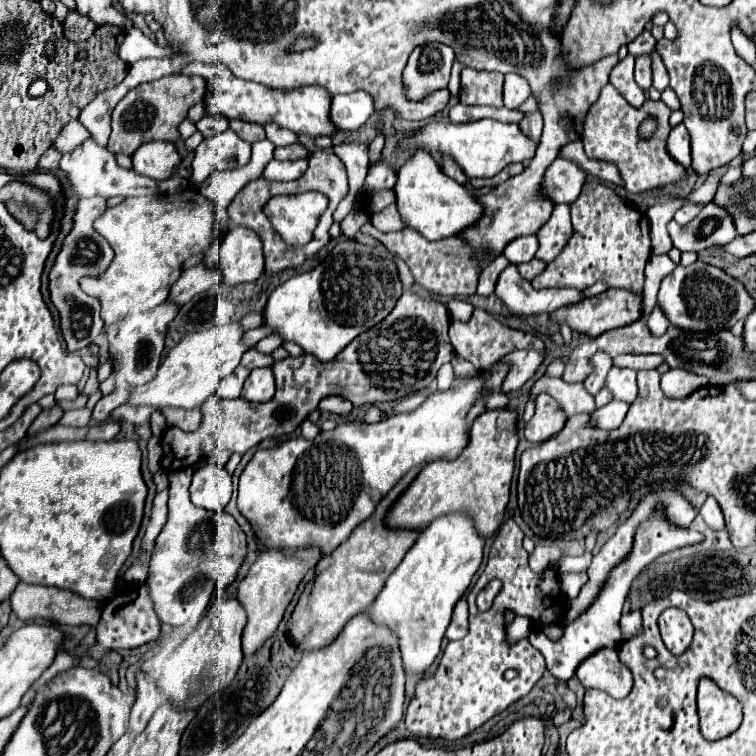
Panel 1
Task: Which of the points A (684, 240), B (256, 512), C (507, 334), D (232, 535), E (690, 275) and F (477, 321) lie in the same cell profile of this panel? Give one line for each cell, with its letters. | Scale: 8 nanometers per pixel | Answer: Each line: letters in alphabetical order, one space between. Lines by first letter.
A
B
C F
D
E

